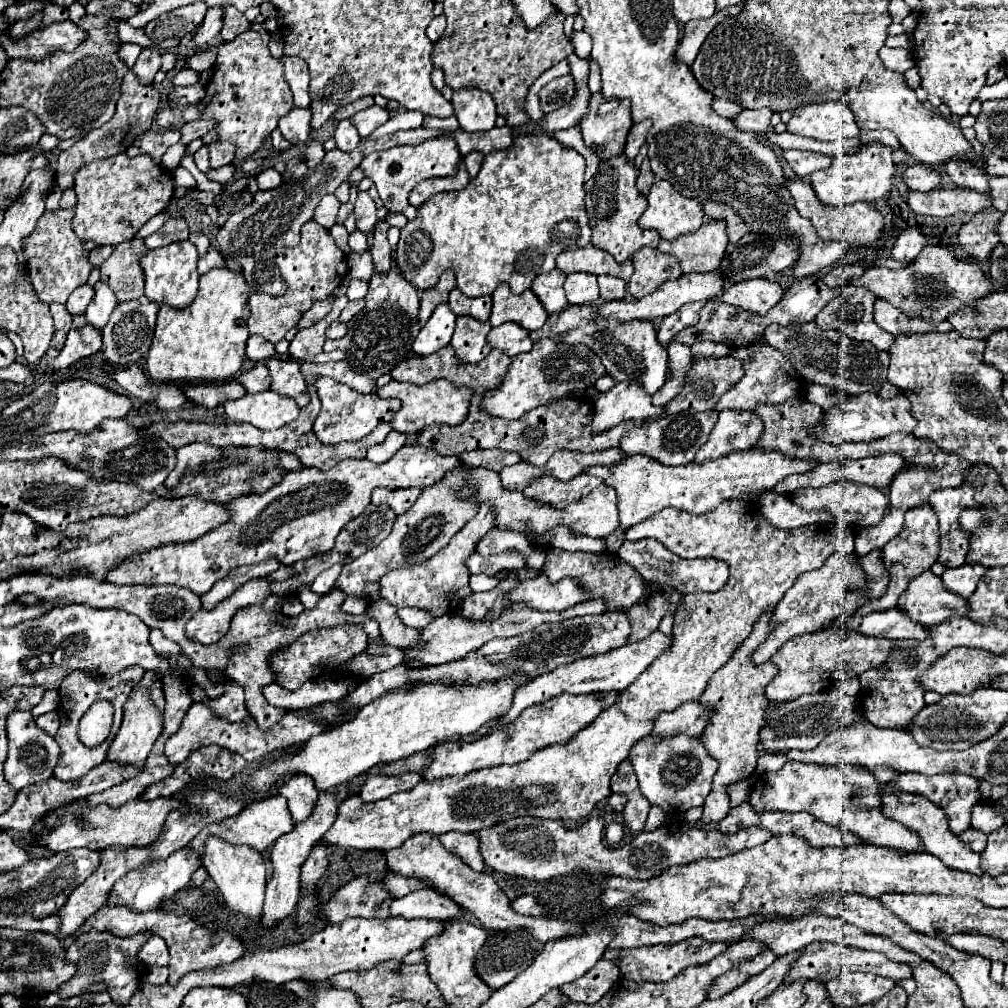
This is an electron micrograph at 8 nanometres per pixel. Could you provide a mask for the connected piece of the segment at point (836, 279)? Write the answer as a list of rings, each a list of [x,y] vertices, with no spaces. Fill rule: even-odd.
[[[845,264],[845,266],[837,266],[837,268],[833,268],[829,274],[825,274],[825,276],[823,276],[823,282],[825,282],[829,288],[839,288],[839,286],[847,284],[851,278],[861,276],[863,272],[865,272],[863,266]]]

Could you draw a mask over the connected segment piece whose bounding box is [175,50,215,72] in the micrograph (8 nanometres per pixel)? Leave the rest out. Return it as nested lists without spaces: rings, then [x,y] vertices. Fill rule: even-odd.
[[[205,50],[205,52],[197,52],[193,56],[183,56],[183,54],[175,54],[177,58],[185,58],[185,64],[187,68],[191,70],[197,70],[197,72],[203,72],[203,70],[211,70],[213,64],[215,64],[215,54]]]

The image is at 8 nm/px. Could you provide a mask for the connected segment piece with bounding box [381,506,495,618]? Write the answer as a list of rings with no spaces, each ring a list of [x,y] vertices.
[[[481,506],[477,516],[471,518],[453,538],[451,542],[435,554],[435,558],[429,558],[427,562],[413,566],[413,568],[403,568],[395,570],[391,574],[385,574],[381,578],[381,598],[387,600],[389,604],[403,608],[403,606],[417,606],[423,610],[433,612],[437,618],[443,614],[453,614],[461,606],[461,602],[471,594],[469,588],[469,572],[465,566],[465,560],[475,552],[477,540],[495,526],[495,514],[487,510],[487,506]]]

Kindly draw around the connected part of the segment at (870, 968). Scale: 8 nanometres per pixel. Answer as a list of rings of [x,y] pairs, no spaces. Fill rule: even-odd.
[[[813,942],[811,946],[805,946],[801,950],[801,958],[799,962],[789,970],[789,974],[785,976],[785,982],[793,982],[797,978],[807,978],[807,980],[817,980],[817,982],[829,982],[831,978],[835,978],[835,974],[841,972],[873,972],[885,978],[891,978],[893,982],[901,982],[905,978],[911,976],[911,968],[907,964],[899,964],[889,960],[885,954],[879,952],[867,952],[867,950],[857,950],[845,944],[829,944],[829,942]]]

